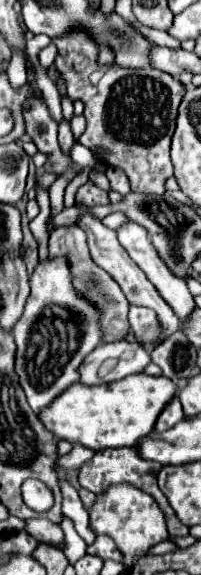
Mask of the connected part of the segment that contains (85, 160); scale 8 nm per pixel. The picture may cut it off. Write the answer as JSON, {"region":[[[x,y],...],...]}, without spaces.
{"region":[[[76,143],[72,147],[72,153],[70,153],[70,159],[76,161],[80,167],[94,167],[94,157],[92,157],[92,151],[88,151],[84,145]]]}

